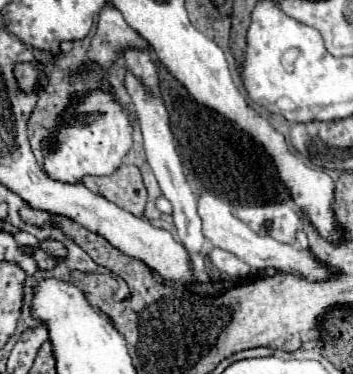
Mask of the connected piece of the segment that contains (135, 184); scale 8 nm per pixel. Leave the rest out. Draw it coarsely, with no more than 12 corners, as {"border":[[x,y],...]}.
{"border":[[123,163],[113,175],[83,185],[143,215],[147,189],[139,167]]}

